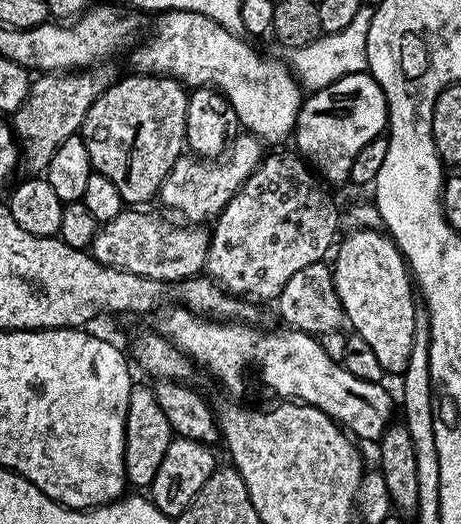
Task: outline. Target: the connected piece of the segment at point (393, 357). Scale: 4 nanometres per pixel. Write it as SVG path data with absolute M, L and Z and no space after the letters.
M356 229L351 233L339 240L334 251L336 260L330 263L347 326L370 344L385 373L403 376L416 336L414 280L404 256L387 234L376 229Z

